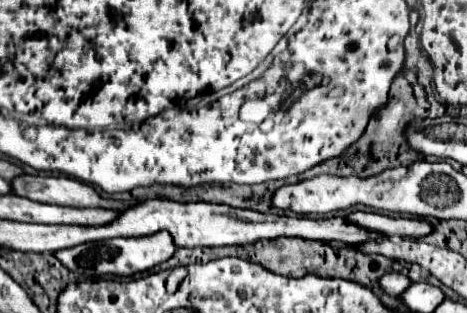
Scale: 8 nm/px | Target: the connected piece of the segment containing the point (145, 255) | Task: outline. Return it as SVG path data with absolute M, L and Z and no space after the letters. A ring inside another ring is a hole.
M157 231L147 237L119 237L119 239L105 239L105 241L93 241L93 243L81 243L69 249L55 251L53 255L69 269L79 275L133 275L141 273L145 269L151 269L163 261L167 261L175 251L175 245L171 241L171 235L167 231Z

